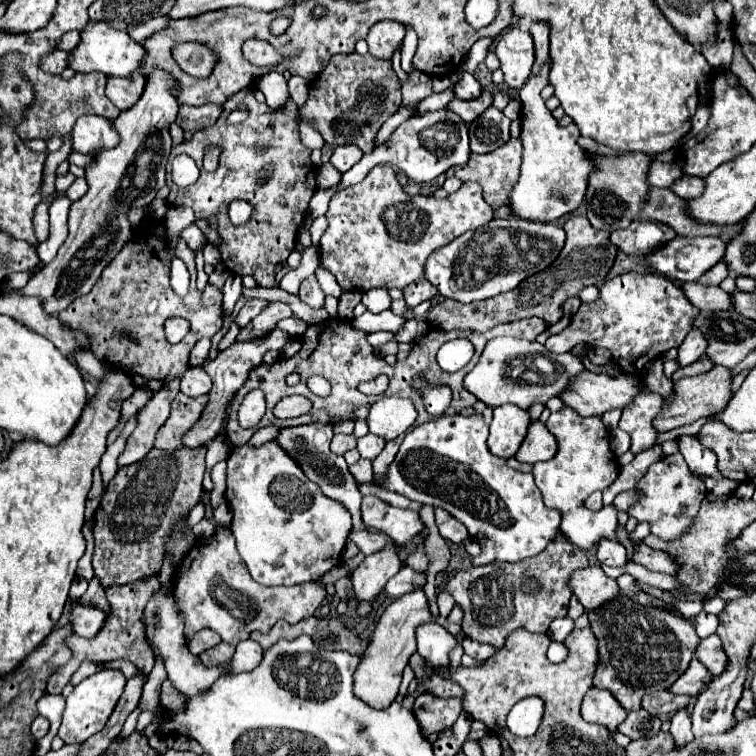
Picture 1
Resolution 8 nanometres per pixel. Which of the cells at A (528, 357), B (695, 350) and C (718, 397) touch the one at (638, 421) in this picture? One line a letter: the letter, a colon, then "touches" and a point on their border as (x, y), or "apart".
A: apart
B: apart
C: touches (657, 415)

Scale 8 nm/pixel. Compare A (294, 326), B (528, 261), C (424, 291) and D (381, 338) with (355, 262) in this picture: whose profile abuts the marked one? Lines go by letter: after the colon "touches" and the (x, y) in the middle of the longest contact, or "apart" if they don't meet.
A: apart
B: touches (451, 241)
C: touches (413, 281)
D: apart

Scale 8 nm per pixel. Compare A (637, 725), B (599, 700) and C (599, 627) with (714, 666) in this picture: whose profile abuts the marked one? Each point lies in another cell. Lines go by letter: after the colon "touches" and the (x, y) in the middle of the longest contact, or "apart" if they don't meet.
A: apart
B: apart
C: touches (696, 647)

